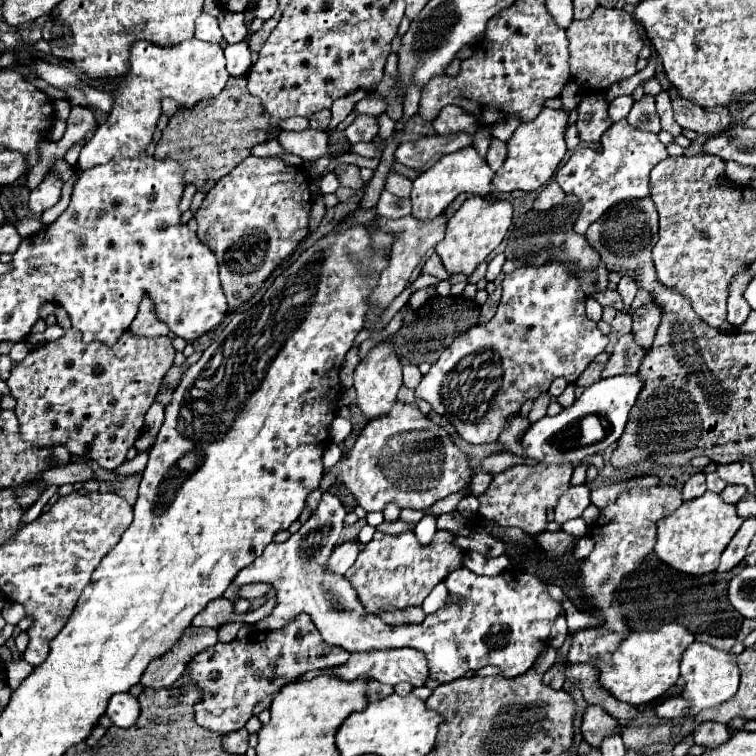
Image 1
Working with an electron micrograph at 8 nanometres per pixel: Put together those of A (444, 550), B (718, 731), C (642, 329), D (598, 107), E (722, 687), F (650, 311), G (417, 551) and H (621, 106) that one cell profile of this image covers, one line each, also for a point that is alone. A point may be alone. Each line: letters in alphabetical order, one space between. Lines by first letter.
A G
B
C F
D
E
H

